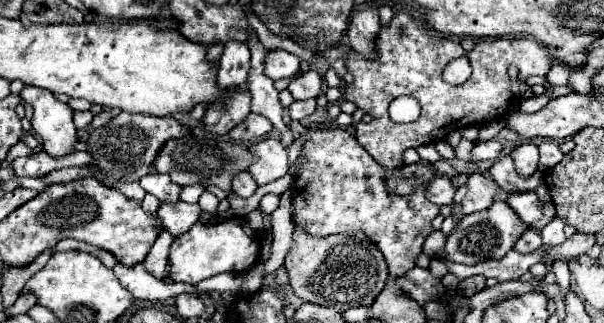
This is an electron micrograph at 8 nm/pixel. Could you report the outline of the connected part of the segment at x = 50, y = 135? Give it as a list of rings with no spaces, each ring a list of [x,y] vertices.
[[[24,86],[20,98],[32,106],[32,128],[42,138],[42,148],[50,156],[66,156],[76,152],[76,126],[72,114],[66,114],[66,104],[56,100],[44,88]]]

